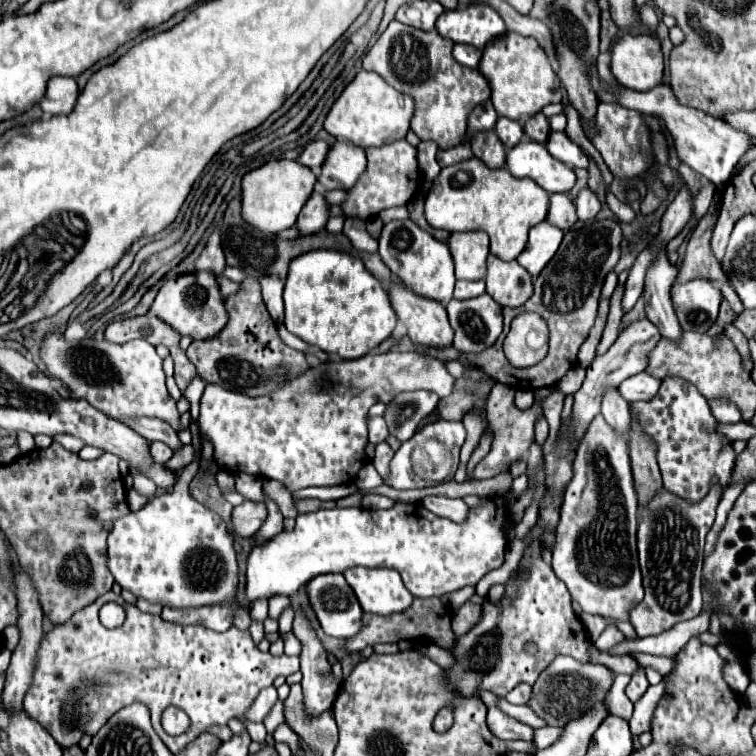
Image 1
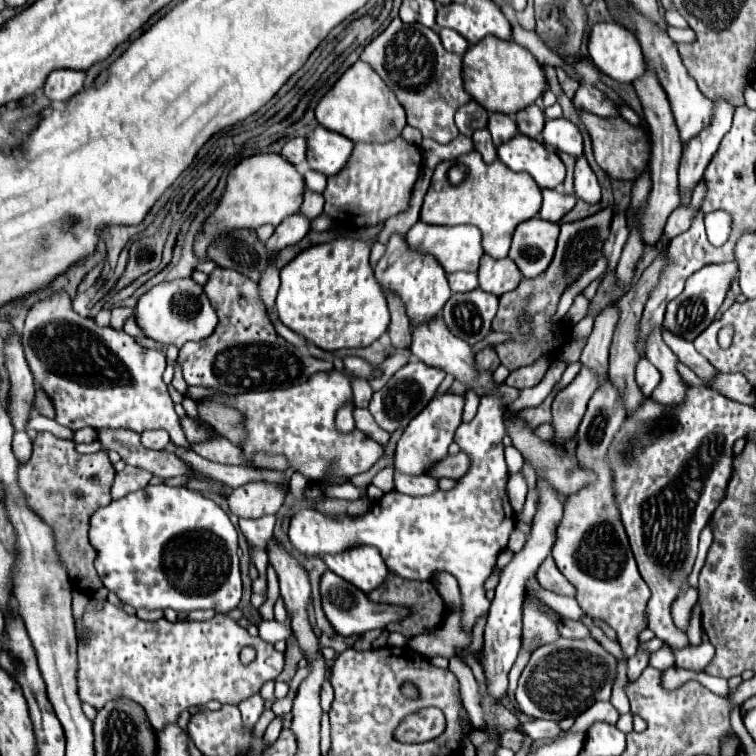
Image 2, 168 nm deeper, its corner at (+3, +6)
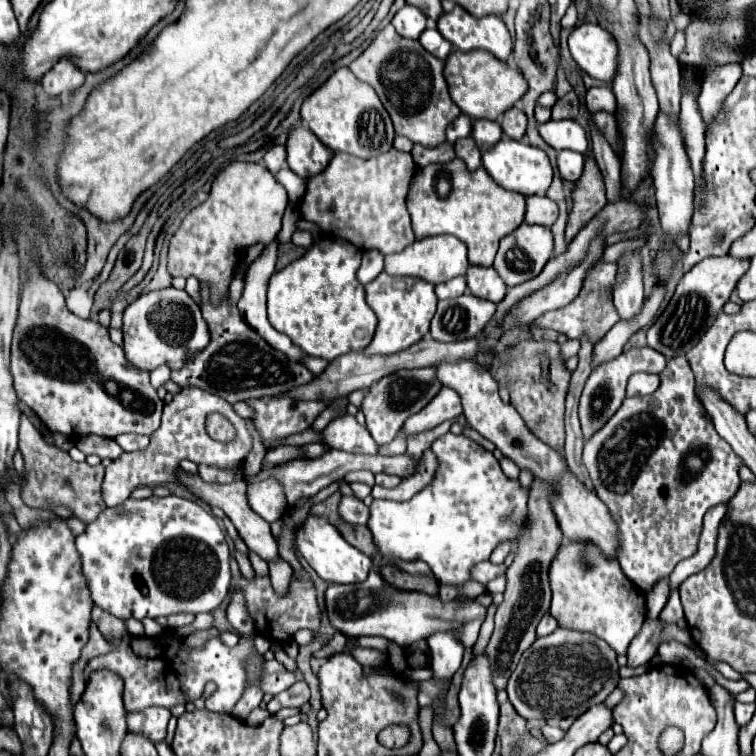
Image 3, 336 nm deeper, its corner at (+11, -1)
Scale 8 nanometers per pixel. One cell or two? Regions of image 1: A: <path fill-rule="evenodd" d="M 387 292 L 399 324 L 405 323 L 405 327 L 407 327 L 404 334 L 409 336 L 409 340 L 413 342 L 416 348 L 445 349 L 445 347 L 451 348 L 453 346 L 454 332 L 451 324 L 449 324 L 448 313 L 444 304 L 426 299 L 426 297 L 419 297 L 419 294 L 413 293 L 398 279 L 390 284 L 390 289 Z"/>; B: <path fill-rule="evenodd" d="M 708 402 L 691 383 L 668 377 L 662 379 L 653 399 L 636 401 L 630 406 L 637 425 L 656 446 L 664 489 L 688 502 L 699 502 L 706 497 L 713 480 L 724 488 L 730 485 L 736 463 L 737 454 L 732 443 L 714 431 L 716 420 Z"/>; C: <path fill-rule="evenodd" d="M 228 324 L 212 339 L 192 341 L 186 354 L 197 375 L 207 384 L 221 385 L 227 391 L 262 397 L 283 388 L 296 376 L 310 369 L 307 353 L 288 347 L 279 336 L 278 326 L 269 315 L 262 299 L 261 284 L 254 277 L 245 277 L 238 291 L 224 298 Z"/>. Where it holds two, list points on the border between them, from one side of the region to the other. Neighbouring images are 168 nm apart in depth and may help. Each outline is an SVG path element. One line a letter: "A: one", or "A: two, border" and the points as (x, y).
A: one
B: one
C: one

